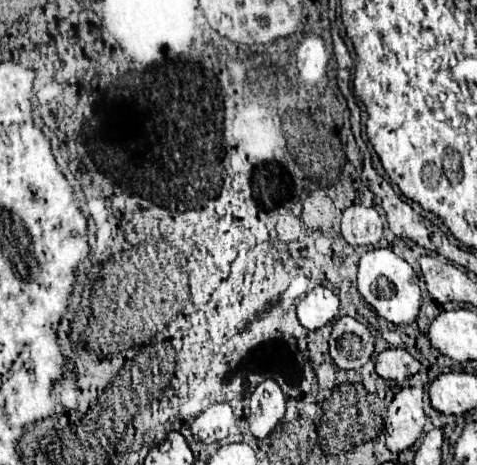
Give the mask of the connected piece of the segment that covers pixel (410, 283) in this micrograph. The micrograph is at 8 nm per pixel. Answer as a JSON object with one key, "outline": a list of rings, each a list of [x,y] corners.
{"outline":[[[391,248],[367,250],[361,256],[359,272],[357,272],[357,288],[365,298],[365,302],[371,304],[371,308],[387,322],[409,324],[417,318],[421,304],[421,290],[417,286],[417,276],[403,258],[393,254]]]}

